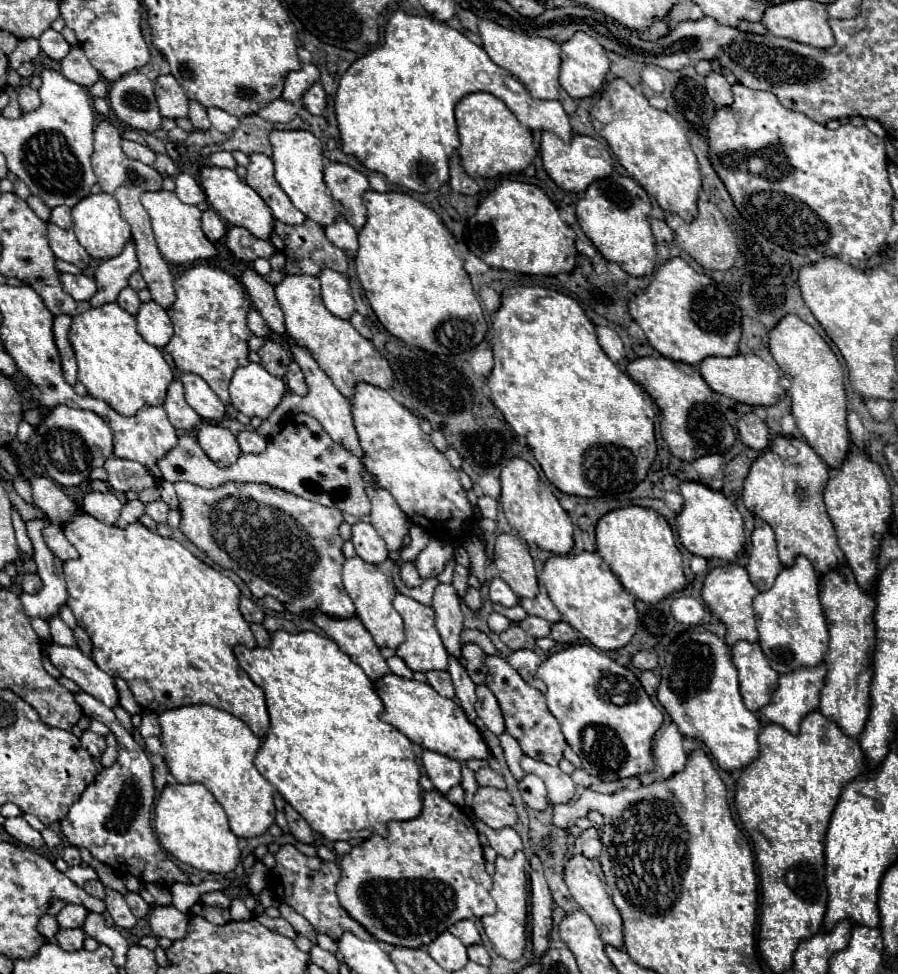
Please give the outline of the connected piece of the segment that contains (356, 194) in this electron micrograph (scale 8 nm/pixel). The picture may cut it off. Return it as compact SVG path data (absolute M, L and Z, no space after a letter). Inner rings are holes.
M328 163L324 169L324 181L332 191L334 205L340 215L358 231L366 223L366 207L362 195L370 189L366 175L346 163Z

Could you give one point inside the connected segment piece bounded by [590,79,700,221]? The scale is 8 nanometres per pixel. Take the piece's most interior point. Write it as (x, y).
(649, 143)

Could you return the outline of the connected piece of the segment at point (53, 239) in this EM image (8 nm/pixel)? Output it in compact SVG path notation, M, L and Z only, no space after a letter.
M48 223L48 241L50 241L50 249L54 251L54 255L62 261L68 261L80 269L84 269L90 261L90 255L86 253L86 249L78 243L74 231L70 229L62 229L54 223Z

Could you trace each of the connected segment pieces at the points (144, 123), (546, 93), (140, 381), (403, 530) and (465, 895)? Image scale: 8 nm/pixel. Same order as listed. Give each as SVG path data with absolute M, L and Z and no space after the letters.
M128 73L114 81L108 99L118 119L122 119L132 129L156 131L162 125L154 83L144 73Z
M490 19L478 21L478 31L482 39L482 47L488 57L500 65L502 69L510 71L520 83L532 93L536 99L558 99L558 71L560 71L560 45L546 37L530 37L524 33L516 33L506 29Z
M118 303L88 309L72 319L68 339L78 359L78 381L84 383L88 395L106 401L120 415L136 415L146 405L162 405L174 371L166 363L162 351L144 341L136 331L136 317Z
M364 471L364 481L366 481L368 497L372 501L370 523L374 525L378 535L386 541L388 549L396 551L402 547L404 535L408 535L410 521L408 517L404 517L404 513L400 511L400 507L396 505L394 497L388 491L374 487L372 477L368 477L366 471Z
M430 789L430 791L424 791L422 793L422 813L414 819L408 819L408 821L390 821L388 823L388 837L380 837L380 835L372 835L368 837L364 843L352 847L350 853L346 853L342 859L340 859L340 871L342 871L342 879L338 881L336 885L336 893L338 893L338 901L340 905L346 909L346 913L358 921L376 941L382 941L382 943L388 943L388 945L394 945L394 947L408 947L408 949L418 949L422 945L428 945L432 943L440 933L444 933L450 925L454 925L456 921L462 921L462 919L470 919L470 917L484 917L484 915L492 915L496 913L496 903L494 899L490 897L490 891L492 891L492 875L486 871L484 867L484 853L482 853L482 845L480 845L480 839L478 839L478 831L472 823L472 819L466 815L464 809L452 805L444 793L440 793L438 789Z

